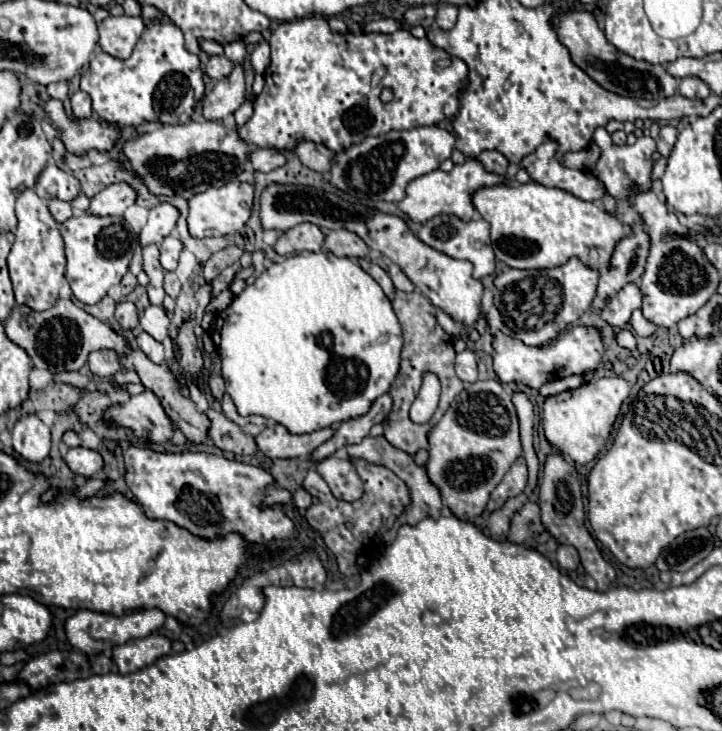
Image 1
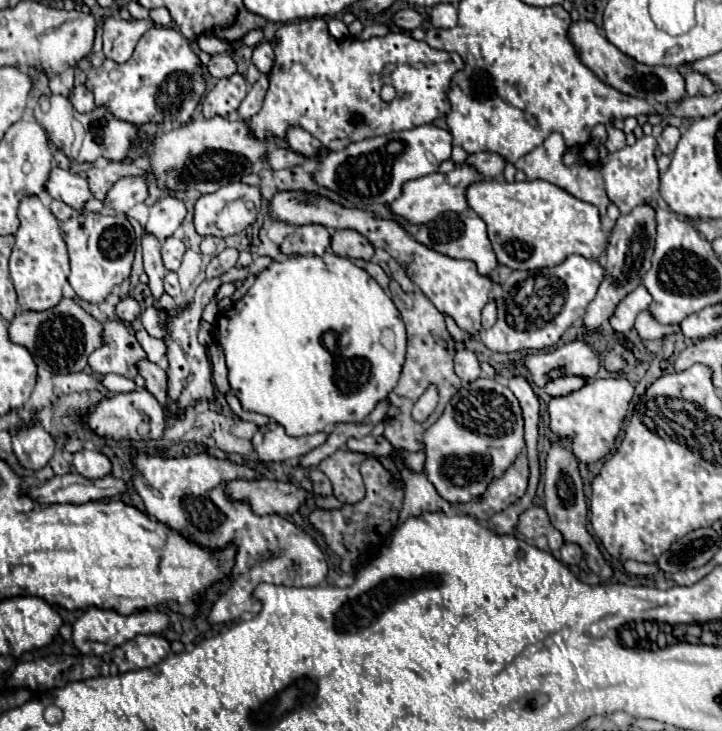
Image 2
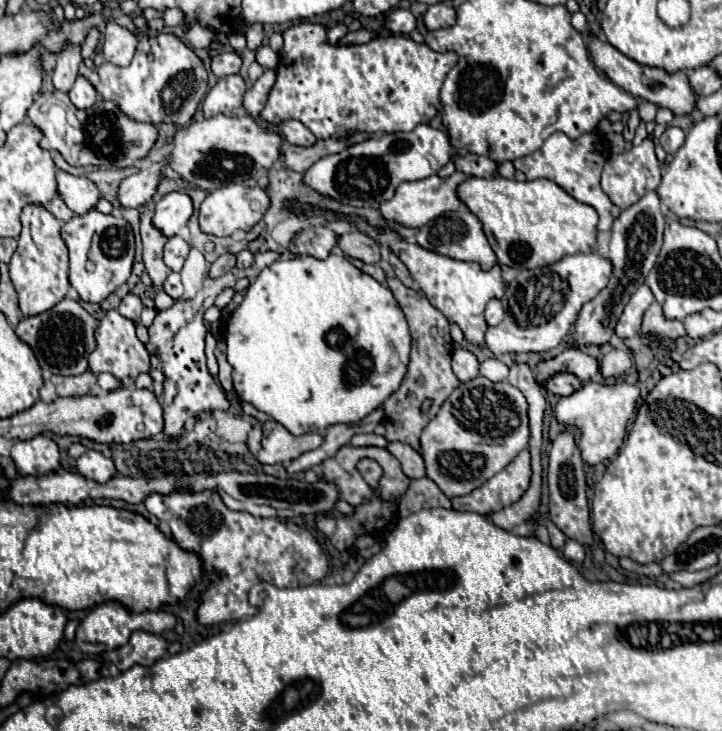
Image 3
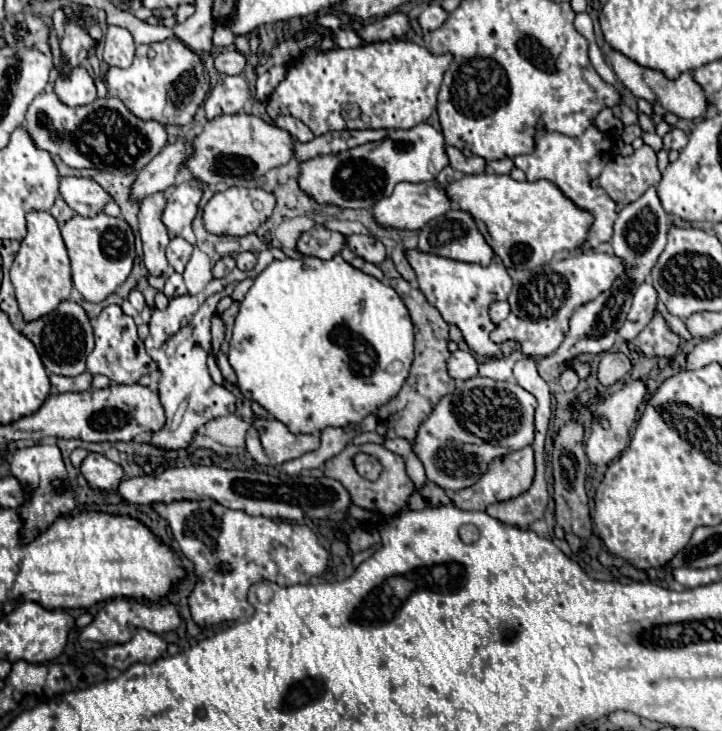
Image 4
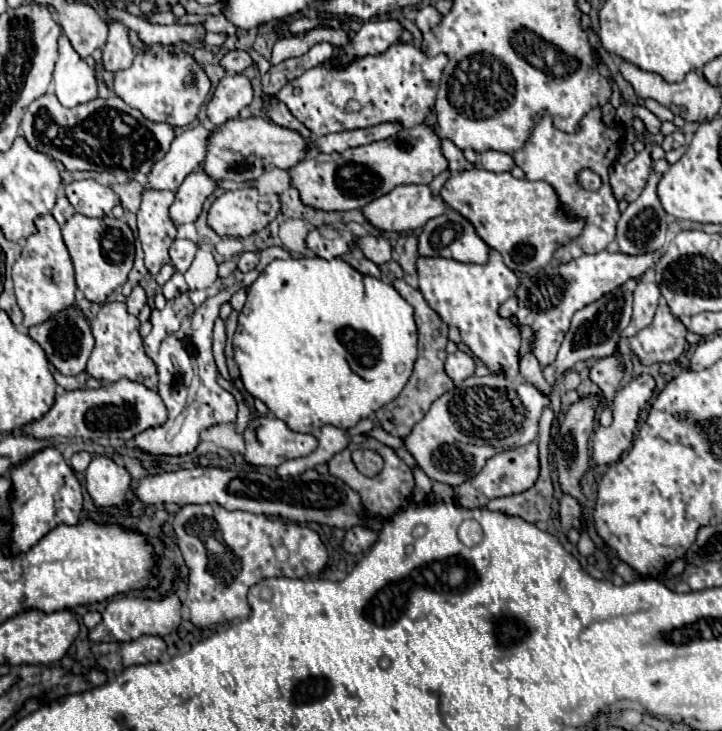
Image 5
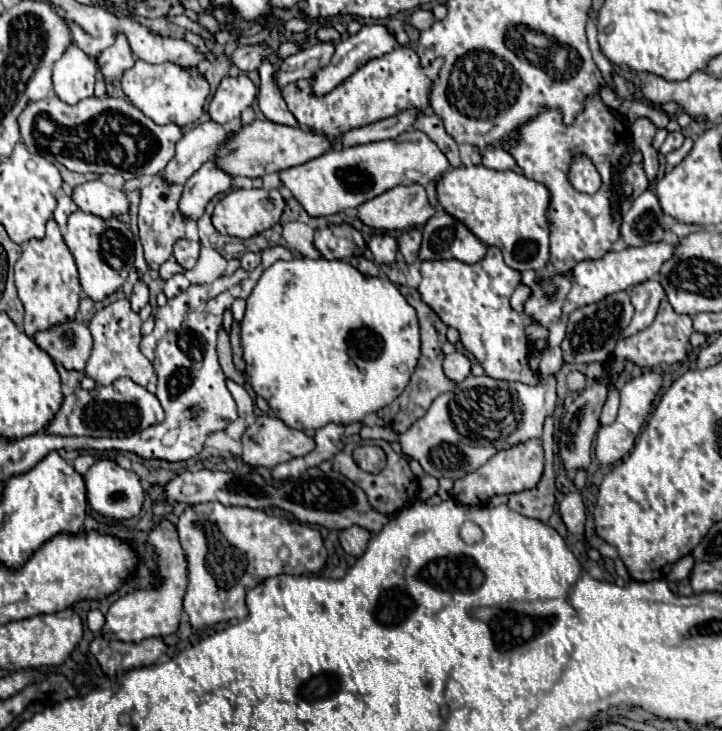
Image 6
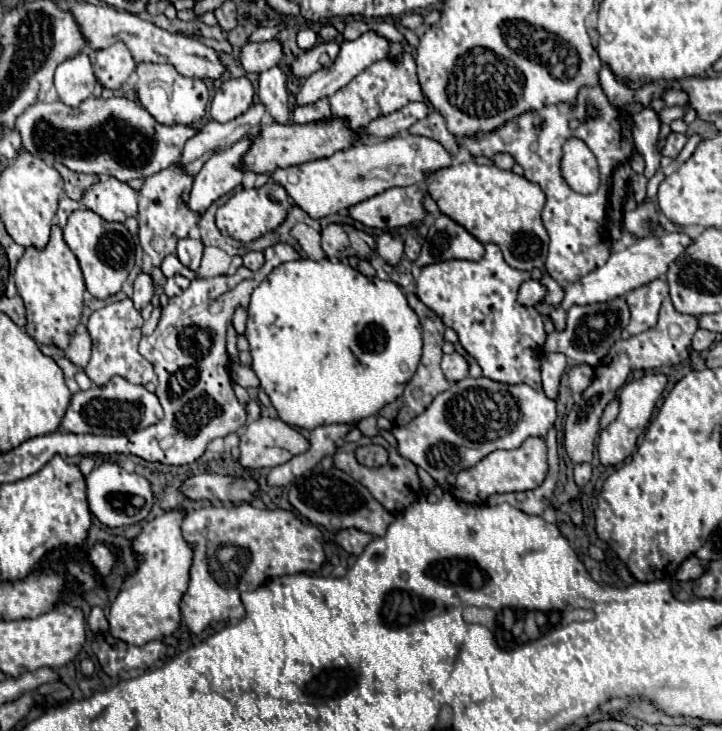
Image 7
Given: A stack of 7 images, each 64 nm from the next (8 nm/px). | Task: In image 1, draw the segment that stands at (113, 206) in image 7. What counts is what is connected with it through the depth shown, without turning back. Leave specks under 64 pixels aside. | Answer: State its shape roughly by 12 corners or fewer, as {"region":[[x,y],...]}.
{"region":[[48,164],[34,190],[44,200],[82,194],[74,174]]}

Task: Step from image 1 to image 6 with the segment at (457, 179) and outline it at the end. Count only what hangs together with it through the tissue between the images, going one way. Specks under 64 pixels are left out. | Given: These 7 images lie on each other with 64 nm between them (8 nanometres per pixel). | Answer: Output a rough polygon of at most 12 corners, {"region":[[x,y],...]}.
{"region":[[420,184],[358,206],[376,230],[422,226],[434,214]]}

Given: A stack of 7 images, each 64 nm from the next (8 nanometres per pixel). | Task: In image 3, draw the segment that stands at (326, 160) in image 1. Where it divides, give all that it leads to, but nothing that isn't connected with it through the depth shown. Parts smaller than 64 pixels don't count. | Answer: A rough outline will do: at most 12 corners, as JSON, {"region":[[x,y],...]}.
{"region":[[284,120],[280,132],[290,144],[312,146],[314,134],[300,120]]}

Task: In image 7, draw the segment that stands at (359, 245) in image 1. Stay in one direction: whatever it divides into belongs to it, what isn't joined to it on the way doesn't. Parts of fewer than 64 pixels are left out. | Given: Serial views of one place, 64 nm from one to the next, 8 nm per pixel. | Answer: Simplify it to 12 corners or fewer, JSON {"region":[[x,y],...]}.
{"region":[[396,232],[378,238],[378,254],[392,266],[404,256],[404,240]]}

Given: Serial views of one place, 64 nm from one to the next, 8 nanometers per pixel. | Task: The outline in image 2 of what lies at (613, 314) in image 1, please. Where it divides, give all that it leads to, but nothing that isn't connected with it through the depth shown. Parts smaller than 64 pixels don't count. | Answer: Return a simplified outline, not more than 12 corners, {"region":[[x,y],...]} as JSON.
{"region":[[640,284],[628,294],[610,318],[610,326],[628,336],[636,316],[652,304]]}

